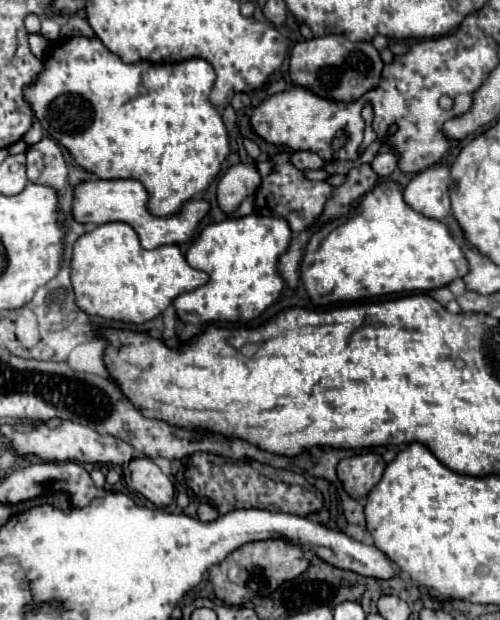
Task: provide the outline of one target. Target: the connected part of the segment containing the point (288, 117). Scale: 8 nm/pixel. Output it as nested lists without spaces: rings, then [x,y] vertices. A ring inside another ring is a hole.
[[[294,85],[288,91],[282,91],[282,93],[276,93],[276,95],[270,95],[268,99],[264,99],[254,109],[250,123],[260,137],[264,137],[266,141],[270,141],[274,145],[286,145],[292,151],[314,151],[324,161],[338,159],[338,157],[356,159],[358,157],[356,151],[364,137],[364,119],[360,117],[362,105],[364,105],[362,97],[356,101],[350,101],[350,103],[336,103],[332,99],[314,95],[310,89]],[[338,129],[348,129],[348,143],[338,153],[334,153],[330,149],[330,141]]]

